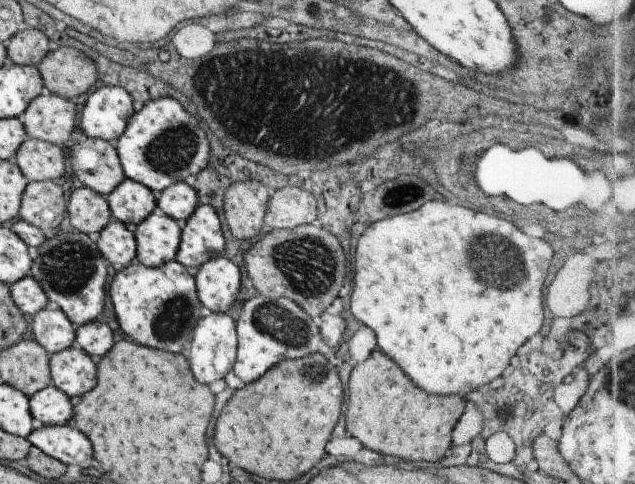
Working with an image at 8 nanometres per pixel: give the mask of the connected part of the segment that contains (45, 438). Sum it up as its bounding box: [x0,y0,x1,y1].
[28,424,93,468]

